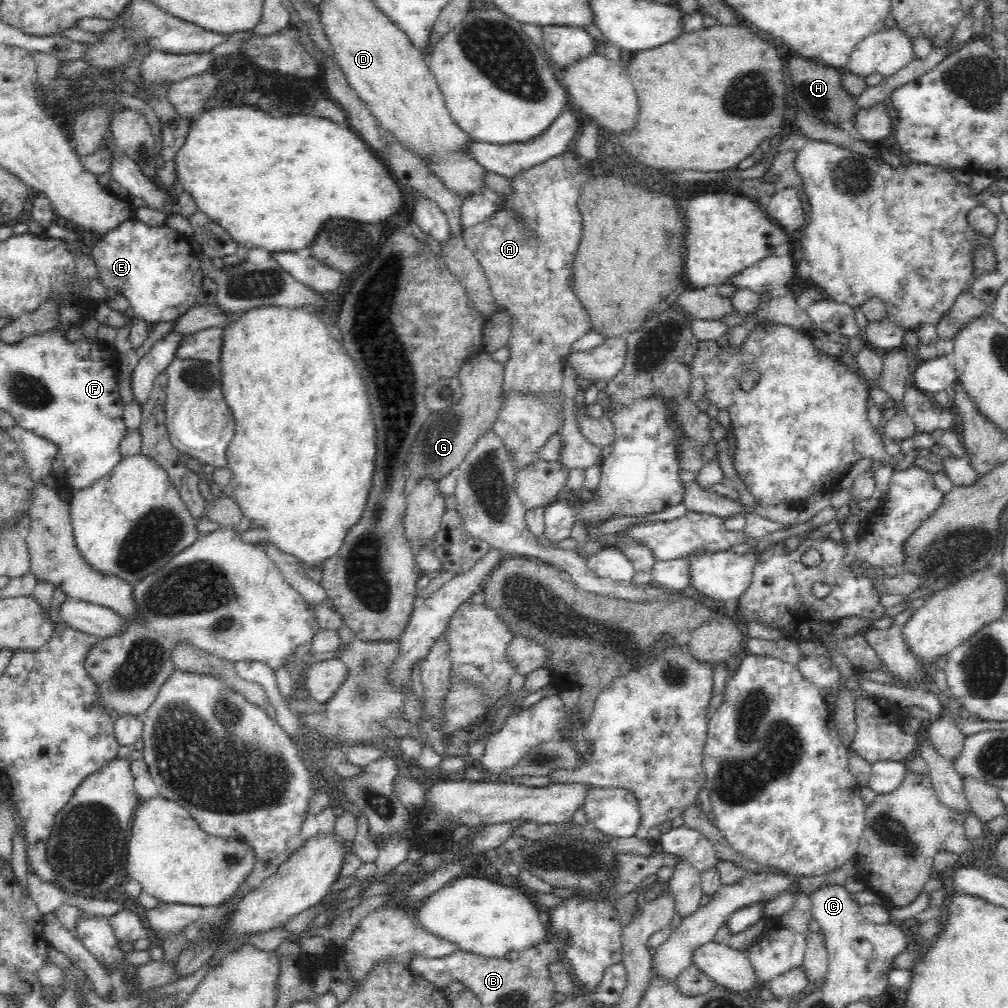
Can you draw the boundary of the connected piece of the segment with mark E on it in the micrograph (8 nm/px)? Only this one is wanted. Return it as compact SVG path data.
M135 217L122 222L116 229L110 230L106 235L102 236L102 238L100 238L100 240L94 244L91 251L92 252L89 256L93 259L93 262L97 267L99 275L98 280L100 283L106 287L106 290L113 291L117 288L118 292L120 292L122 296L125 296L128 302L130 302L130 308L134 310L136 318L144 319L144 321L149 324L156 324L158 322L170 322L174 321L176 318L178 318L178 316L182 316L186 310L196 304L196 295L200 290L202 281L204 278L206 278L204 273L202 273L202 268L200 267L200 259L198 259L199 250L197 249L197 246L190 240L190 238L187 238L187 236L178 233L172 228L168 228L166 225L149 226L148 224L141 222Z

